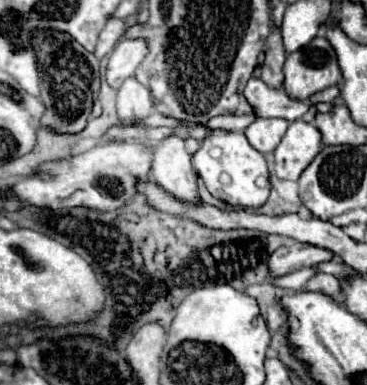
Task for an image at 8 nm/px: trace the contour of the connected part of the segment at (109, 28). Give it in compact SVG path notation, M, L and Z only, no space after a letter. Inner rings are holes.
M110 18L104 26L104 30L100 32L100 38L98 38L98 46L96 46L96 56L102 58L106 56L110 50L114 50L114 46L118 44L118 40L124 36L124 20L116 20L116 18Z

